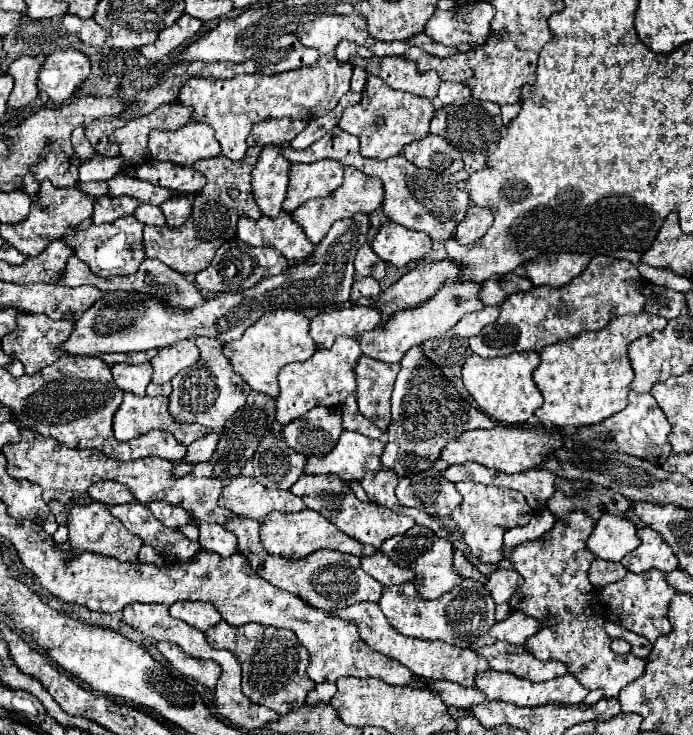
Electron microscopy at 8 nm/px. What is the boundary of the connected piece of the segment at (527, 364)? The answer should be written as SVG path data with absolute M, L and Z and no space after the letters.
M525 351L525 353L511 353L507 357L483 359L479 355L471 355L463 365L463 385L469 395L477 401L479 409L485 411L489 417L501 423L523 423L533 421L533 411L543 405L541 391L533 383L533 371L539 367L539 353Z

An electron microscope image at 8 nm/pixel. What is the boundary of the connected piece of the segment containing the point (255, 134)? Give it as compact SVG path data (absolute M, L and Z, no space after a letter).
M265 119L261 123L255 123L249 137L247 137L247 145L281 145L285 141L293 141L303 129L307 127L305 121L301 119Z

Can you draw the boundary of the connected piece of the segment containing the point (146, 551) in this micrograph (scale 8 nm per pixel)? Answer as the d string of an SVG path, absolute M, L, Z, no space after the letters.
M143 545L139 549L139 555L137 555L137 561L139 563L153 563L153 565L163 565L163 557L153 549L153 547L147 547Z

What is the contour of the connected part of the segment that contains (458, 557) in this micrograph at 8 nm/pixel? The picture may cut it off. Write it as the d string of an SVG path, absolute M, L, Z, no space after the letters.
M459 549L455 551L453 569L455 569L455 571L457 571L457 575L461 575L461 577L471 577L471 579L477 579L479 583L485 583L485 581L487 581L487 577L485 577L485 575L481 575L481 573L475 569L475 565L471 565L471 563L469 563L469 559L467 559Z

